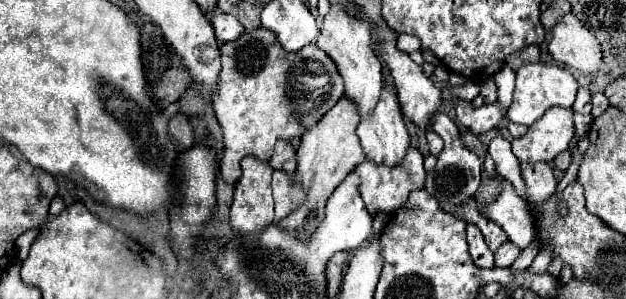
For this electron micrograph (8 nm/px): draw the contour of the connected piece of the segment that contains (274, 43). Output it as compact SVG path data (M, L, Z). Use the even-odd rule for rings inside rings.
M259 27L251 33L245 33L239 41L223 43L221 47L221 83L213 97L213 111L223 131L223 159L221 159L221 177L225 183L235 185L241 179L241 159L251 155L259 161L269 161L273 153L273 145L277 139L291 141L301 137L309 127L317 125L319 119L343 97L343 79L335 67L335 63L323 53L315 43L305 45L297 53L287 53L275 33L265 27Z

